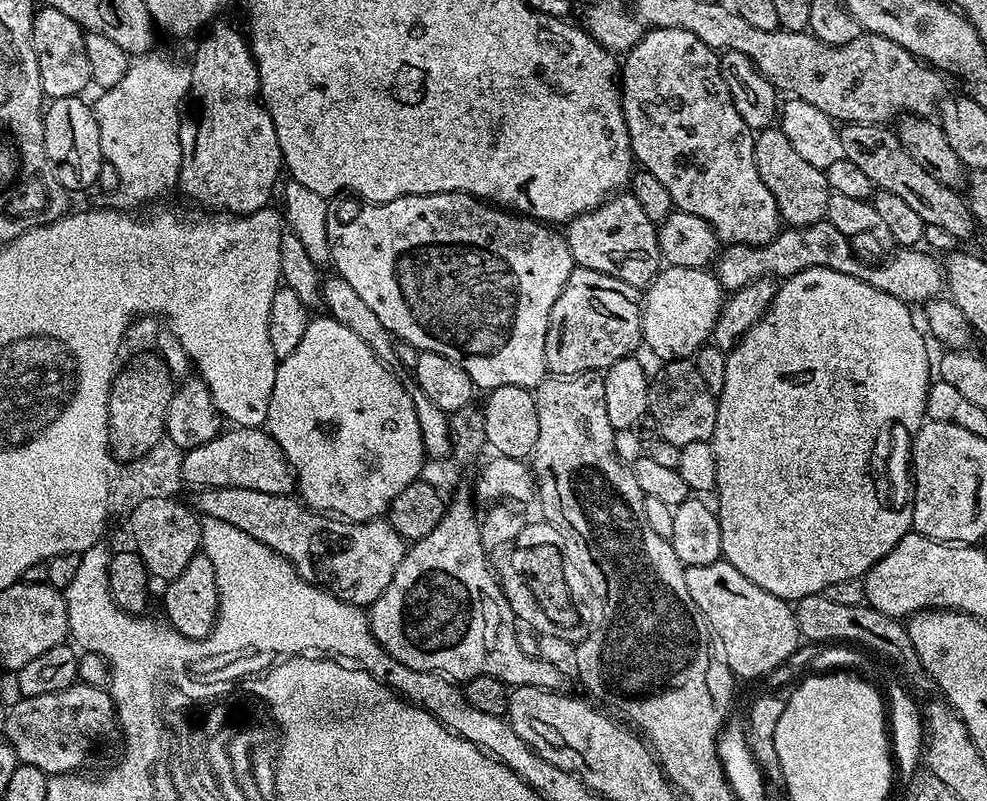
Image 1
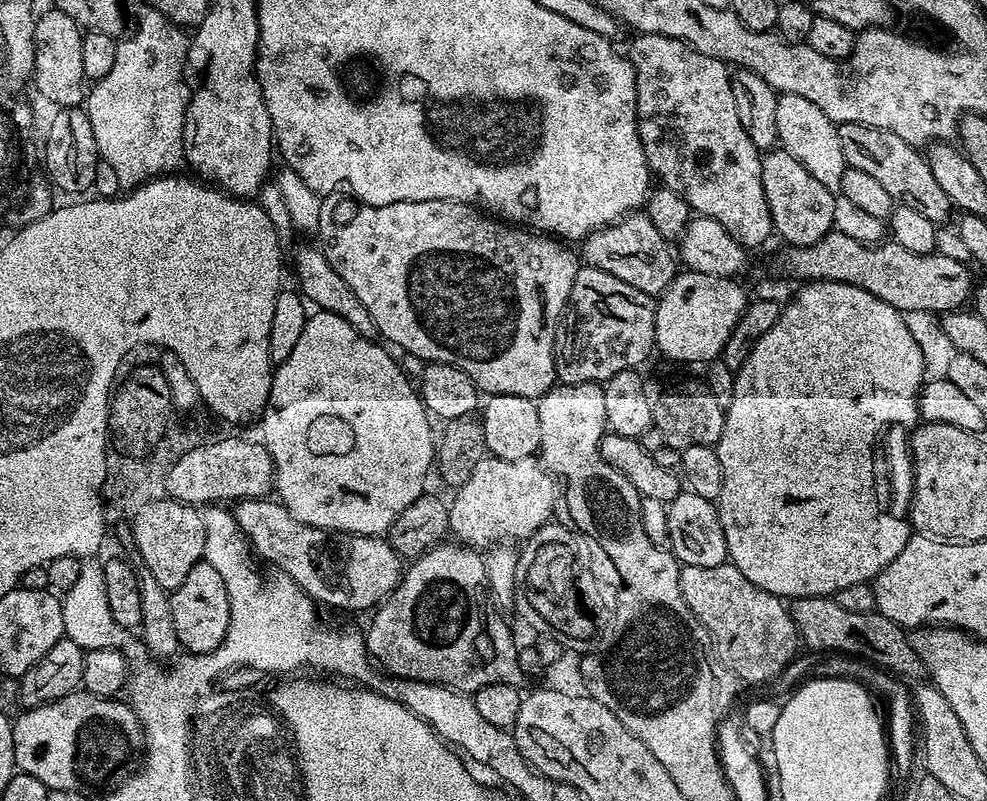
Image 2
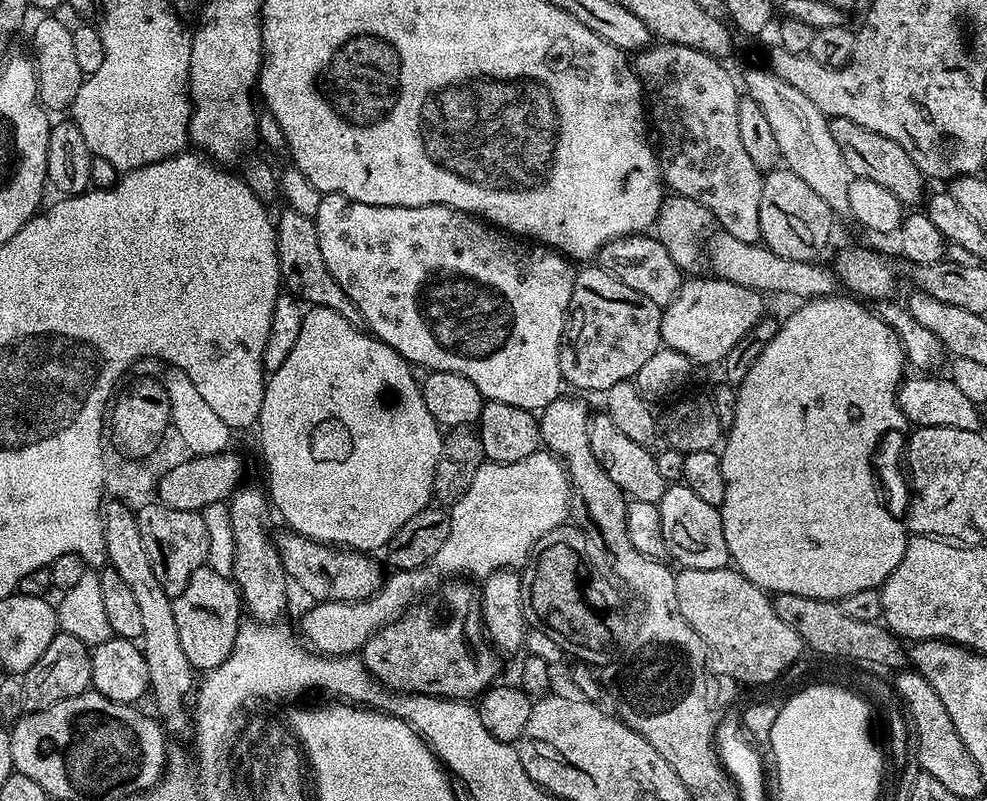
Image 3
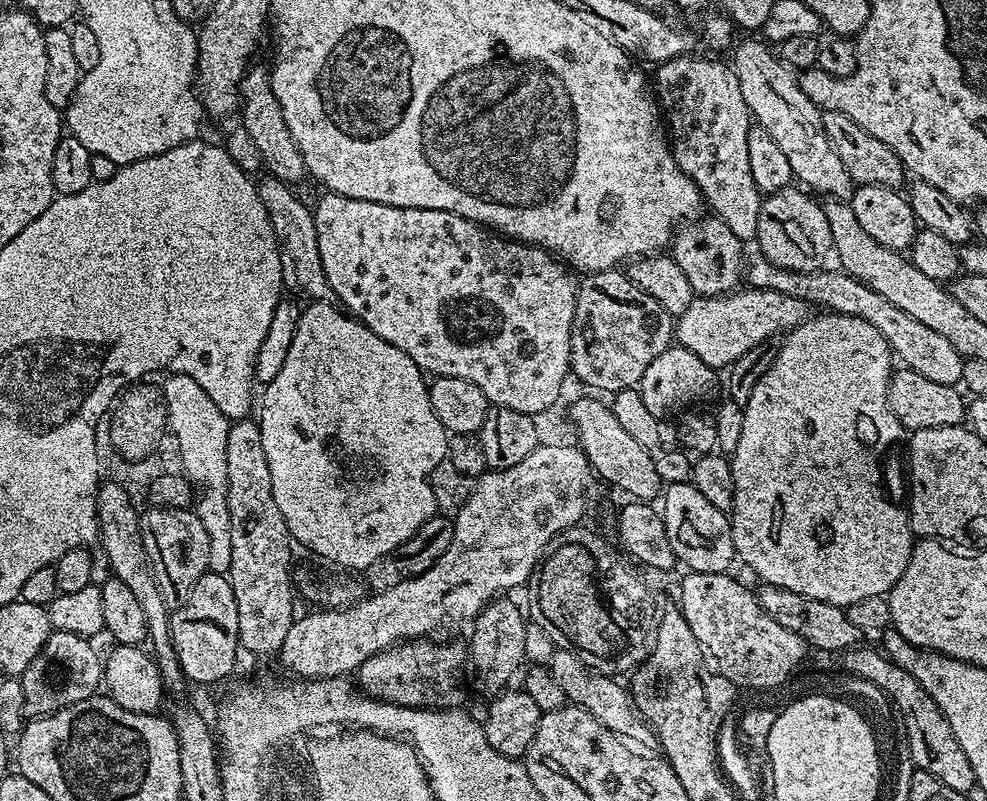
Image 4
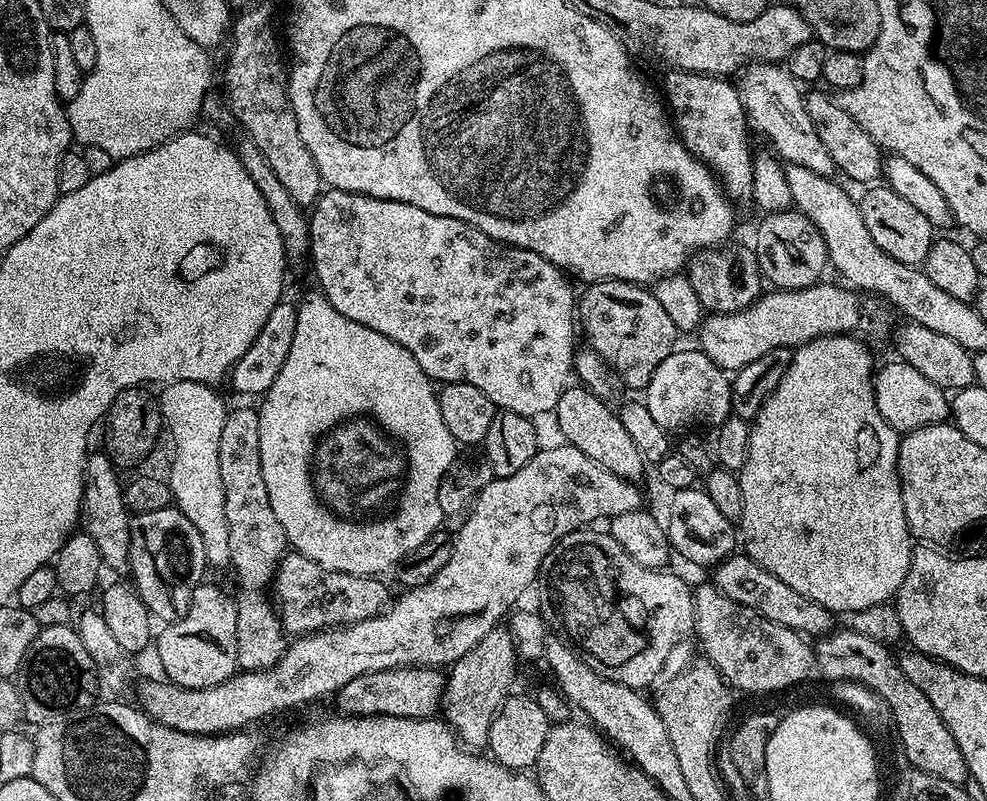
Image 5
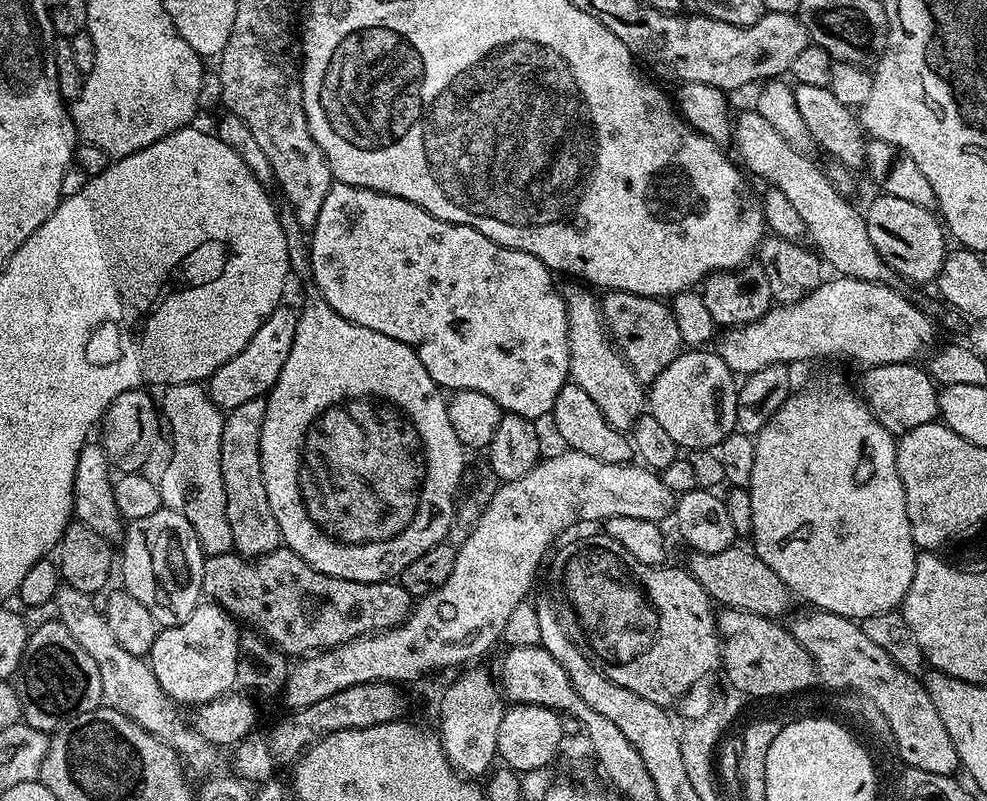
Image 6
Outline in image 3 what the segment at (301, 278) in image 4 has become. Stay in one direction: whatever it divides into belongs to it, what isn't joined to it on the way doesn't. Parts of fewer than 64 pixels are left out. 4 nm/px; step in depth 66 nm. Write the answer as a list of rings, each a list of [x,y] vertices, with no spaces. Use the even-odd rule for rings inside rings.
[[[287,206],[281,207],[280,217],[274,220],[276,230],[276,249],[278,250],[278,266],[283,287],[291,295],[299,298],[305,305],[334,310],[334,314],[342,314],[346,322],[360,326],[364,324],[362,314],[354,302],[350,302],[350,294],[334,282],[334,274],[326,270],[326,261],[322,258],[322,246],[318,246],[318,230],[315,219],[298,214],[298,210]]]

